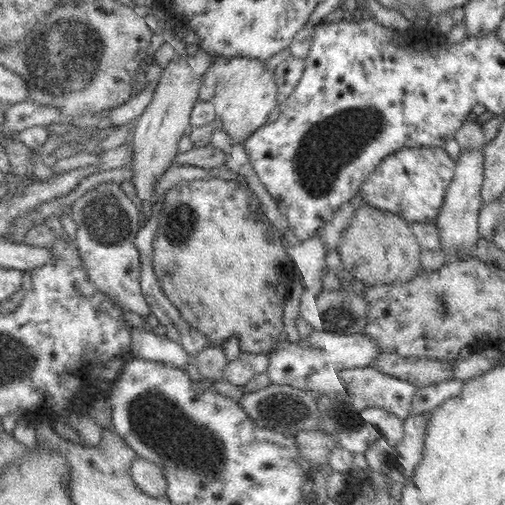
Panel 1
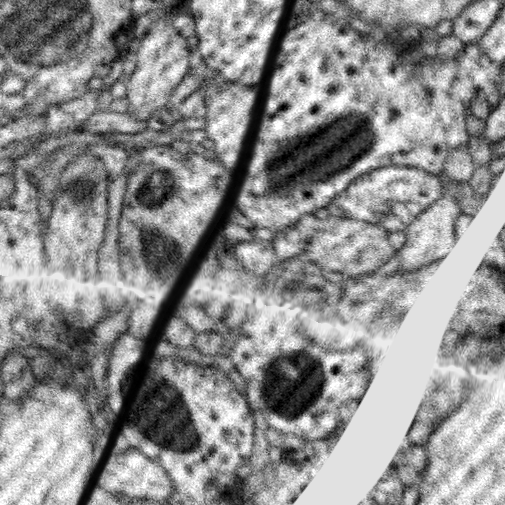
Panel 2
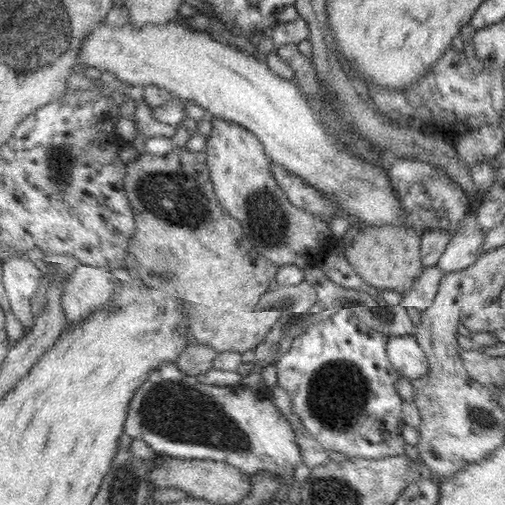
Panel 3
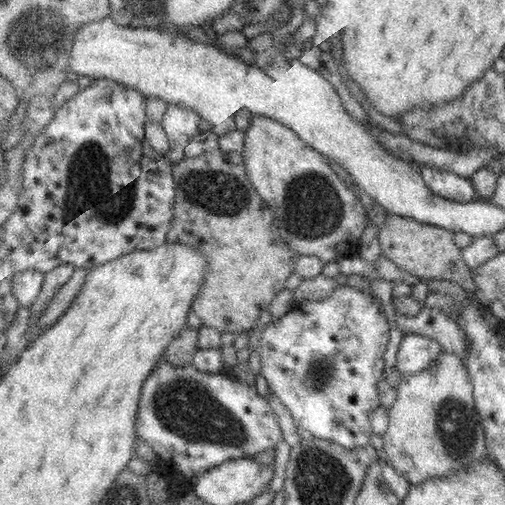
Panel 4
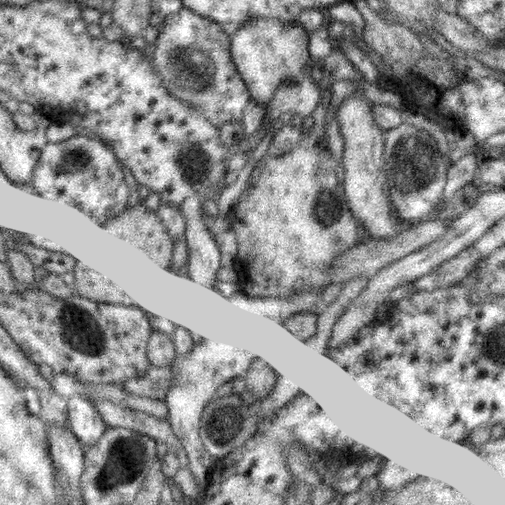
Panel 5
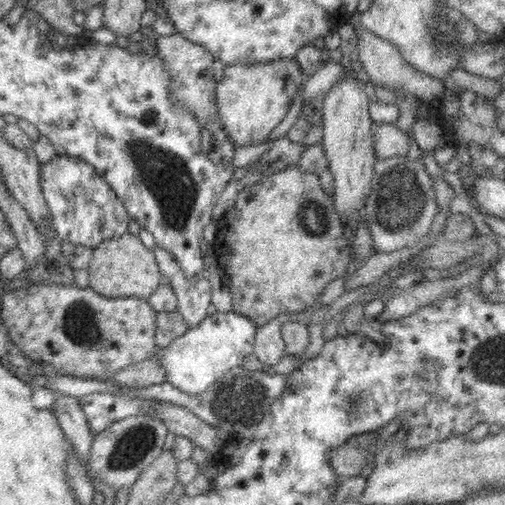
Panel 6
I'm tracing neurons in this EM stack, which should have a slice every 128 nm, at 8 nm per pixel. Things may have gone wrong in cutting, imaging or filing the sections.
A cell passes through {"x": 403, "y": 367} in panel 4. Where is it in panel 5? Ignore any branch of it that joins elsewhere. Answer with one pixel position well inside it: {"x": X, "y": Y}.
{"x": 222, "y": 355}

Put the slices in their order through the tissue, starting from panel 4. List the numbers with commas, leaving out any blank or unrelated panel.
4, 3, 2, 1, 6, 5

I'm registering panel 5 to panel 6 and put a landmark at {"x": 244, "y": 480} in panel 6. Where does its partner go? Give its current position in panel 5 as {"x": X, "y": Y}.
{"x": 229, "y": 500}

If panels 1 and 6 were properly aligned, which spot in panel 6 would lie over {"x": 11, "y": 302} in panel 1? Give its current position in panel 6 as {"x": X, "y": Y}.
{"x": 504, "y": 296}

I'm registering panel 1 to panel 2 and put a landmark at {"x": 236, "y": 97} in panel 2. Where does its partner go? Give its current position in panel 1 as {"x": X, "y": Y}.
{"x": 239, "y": 80}

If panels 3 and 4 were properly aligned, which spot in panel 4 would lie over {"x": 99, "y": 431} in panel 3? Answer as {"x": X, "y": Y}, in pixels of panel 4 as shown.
{"x": 106, "y": 423}

